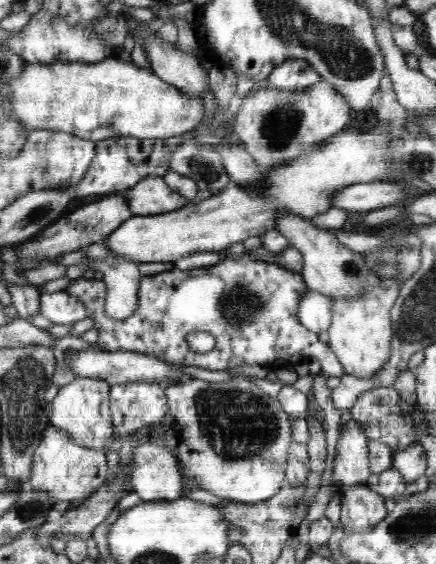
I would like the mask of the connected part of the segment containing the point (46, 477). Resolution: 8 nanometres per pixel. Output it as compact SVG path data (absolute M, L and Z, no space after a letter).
M48 426L33 457L29 484L34 491L44 492L63 507L72 500L90 496L105 485L108 478L108 458L98 449L76 445L66 431Z

